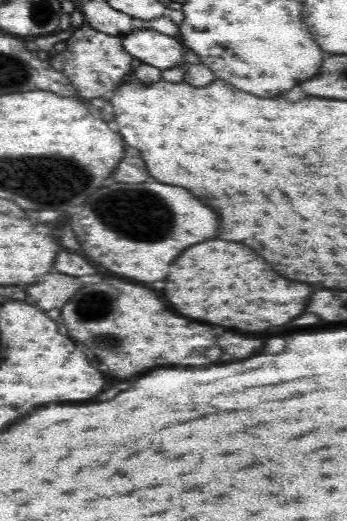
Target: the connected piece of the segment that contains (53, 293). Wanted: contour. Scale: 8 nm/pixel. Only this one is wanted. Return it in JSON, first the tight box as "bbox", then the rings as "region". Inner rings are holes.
{"bbox":[25,273,83,311],"region":[[[49,273],[41,283],[29,285],[25,287],[25,291],[37,307],[49,311],[63,307],[81,287],[83,283],[77,277],[67,277],[63,273]]]}

